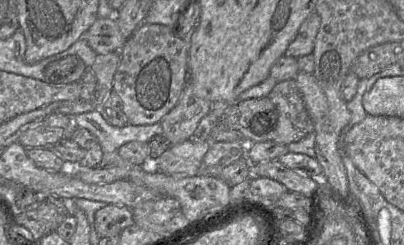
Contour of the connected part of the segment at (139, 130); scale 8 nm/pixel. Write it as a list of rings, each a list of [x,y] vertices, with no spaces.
[[[97,109],[74,115],[72,122],[75,127],[85,128],[95,135],[104,153],[118,153],[118,149],[125,143],[148,143],[154,136],[163,134],[161,122],[151,125],[128,123],[124,127],[116,127],[109,124]]]

